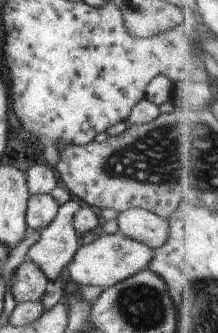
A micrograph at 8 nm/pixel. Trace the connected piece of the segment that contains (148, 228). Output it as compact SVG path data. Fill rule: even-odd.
M135 207L118 212L116 221L119 234L143 243L153 251L163 247L169 237L168 219L143 208Z

